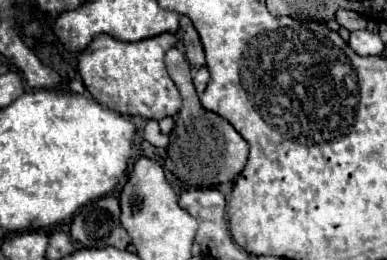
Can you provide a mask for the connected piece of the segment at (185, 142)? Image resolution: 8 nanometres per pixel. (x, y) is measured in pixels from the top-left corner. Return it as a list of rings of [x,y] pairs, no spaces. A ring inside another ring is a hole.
[[[170,48],[166,52],[164,62],[166,62],[166,70],[168,70],[172,82],[178,86],[180,96],[182,96],[182,110],[176,116],[174,134],[170,134],[170,146],[168,146],[170,160],[174,154],[174,162],[172,162],[174,176],[180,182],[186,182],[192,186],[216,186],[216,184],[234,180],[246,166],[248,142],[232,128],[232,124],[228,120],[202,108],[196,88],[192,84],[190,64],[182,50]],[[172,144],[174,144],[174,150],[172,150]]]

